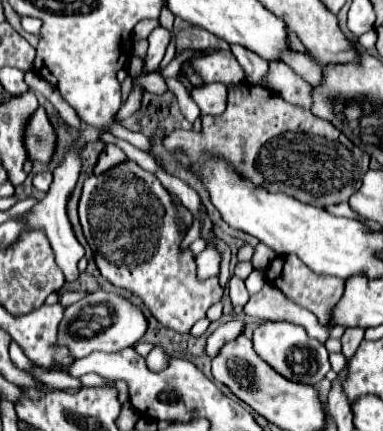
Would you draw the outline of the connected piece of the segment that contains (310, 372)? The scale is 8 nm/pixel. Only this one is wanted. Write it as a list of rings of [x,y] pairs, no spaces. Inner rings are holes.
[[[287,321],[261,323],[253,331],[253,349],[269,367],[273,367],[279,375],[283,375],[285,379],[295,381],[295,383],[317,385],[327,375],[327,371],[331,369],[329,353],[325,349],[325,345],[319,343],[317,339],[311,339],[303,331],[303,327],[287,323]]]

